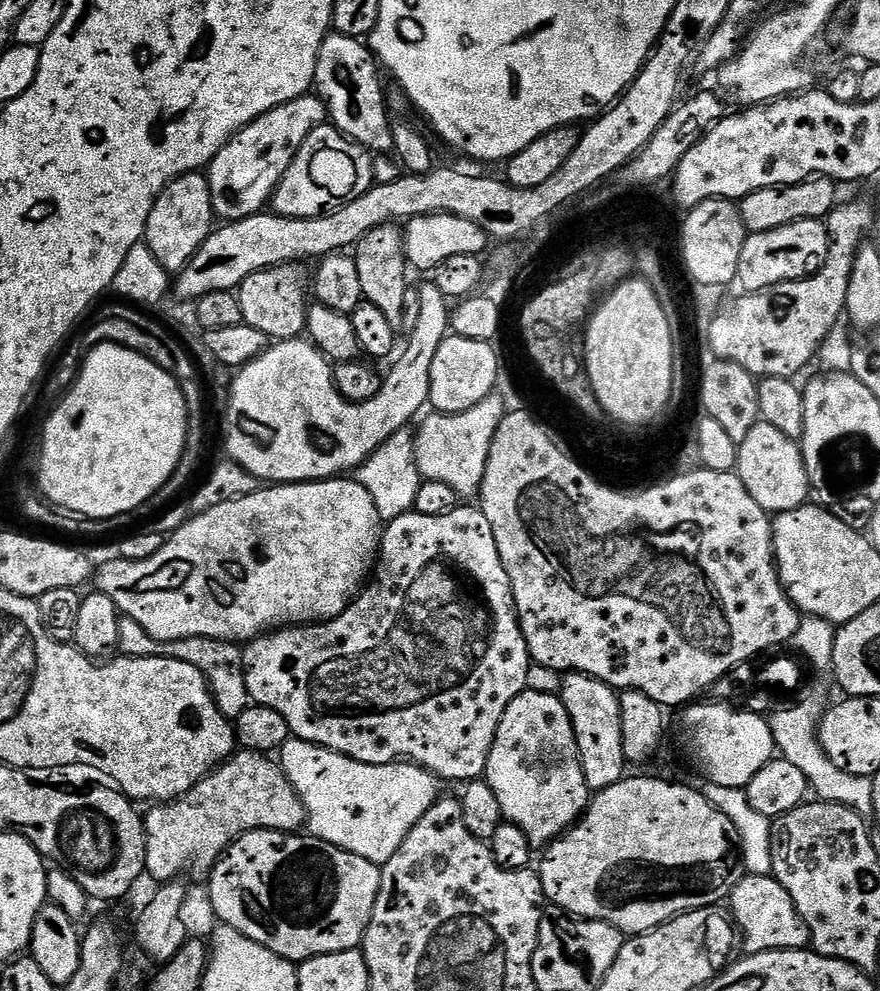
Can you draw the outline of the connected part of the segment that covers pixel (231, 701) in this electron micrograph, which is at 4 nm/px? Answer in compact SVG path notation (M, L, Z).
M121 615L118 622L119 651L126 656L165 656L182 662L190 662L190 666L198 669L208 679L208 689L216 699L223 716L235 721L242 710L250 707L246 674L244 673L244 654L239 643L230 640L215 640L205 636L195 636L185 640L159 640L151 636L134 618Z

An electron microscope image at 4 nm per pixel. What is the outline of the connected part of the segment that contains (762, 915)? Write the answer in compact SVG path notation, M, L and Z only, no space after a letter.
M746 874L734 886L730 897L730 915L742 937L745 953L798 952L812 943L812 935L794 904L794 898L776 881L776 877Z

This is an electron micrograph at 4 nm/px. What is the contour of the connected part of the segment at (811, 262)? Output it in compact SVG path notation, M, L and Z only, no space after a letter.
M799 220L778 230L753 232L742 246L736 280L745 293L764 292L776 284L806 280L828 263L828 226L824 220Z

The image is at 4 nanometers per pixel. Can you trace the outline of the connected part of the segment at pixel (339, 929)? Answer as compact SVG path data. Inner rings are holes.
M260 828L256 832L248 832L240 836L225 850L219 862L212 867L210 875L207 877L208 900L212 903L212 908L216 911L216 916L220 919L221 925L238 930L246 938L266 946L274 954L293 962L303 962L321 956L322 954L334 954L335 952L345 952L351 948L359 949L364 942L364 935L372 921L374 914L374 902L378 898L380 889L381 865L370 862L358 854L350 854L330 842L320 840L311 834L293 834L290 832L272 832L268 828Z

